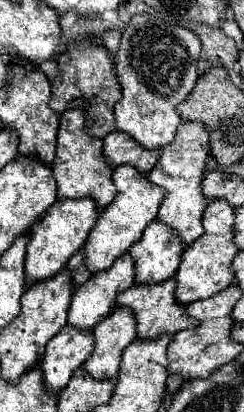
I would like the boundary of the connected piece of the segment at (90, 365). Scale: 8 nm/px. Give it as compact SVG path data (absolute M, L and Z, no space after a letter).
M115 308L93 328L93 336L95 350L83 364L85 370L97 380L115 378L123 350L137 338L137 320L133 318L131 308Z

